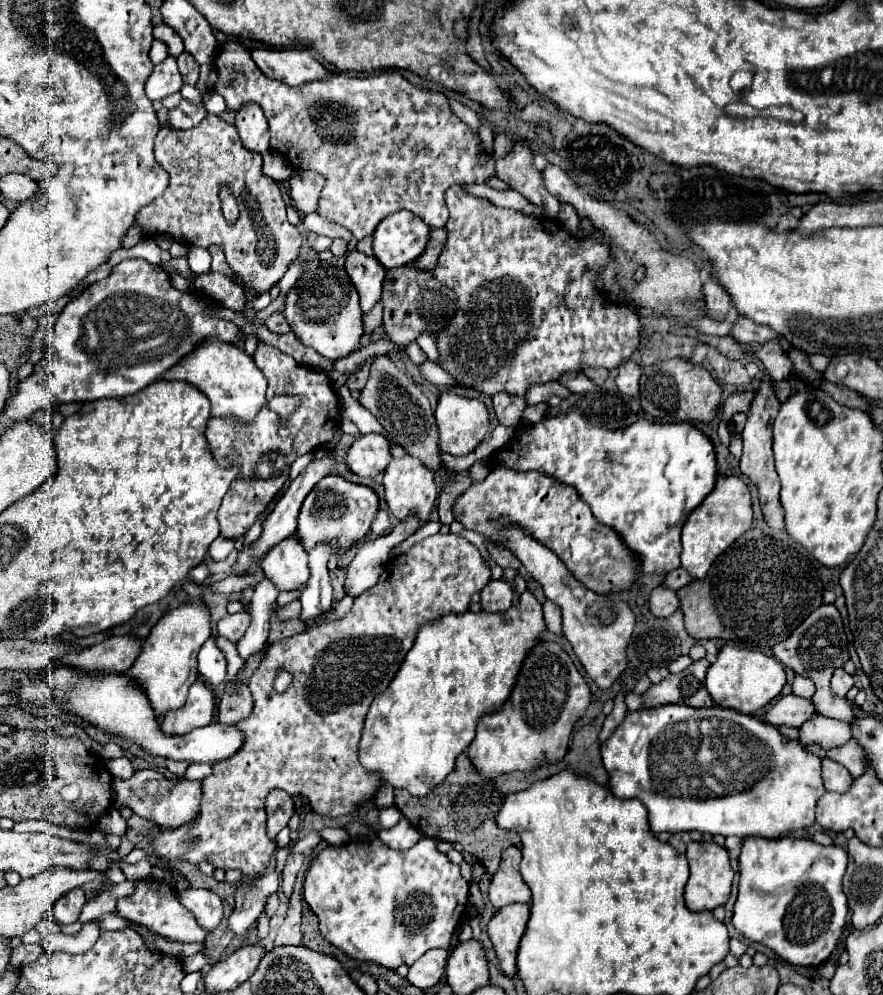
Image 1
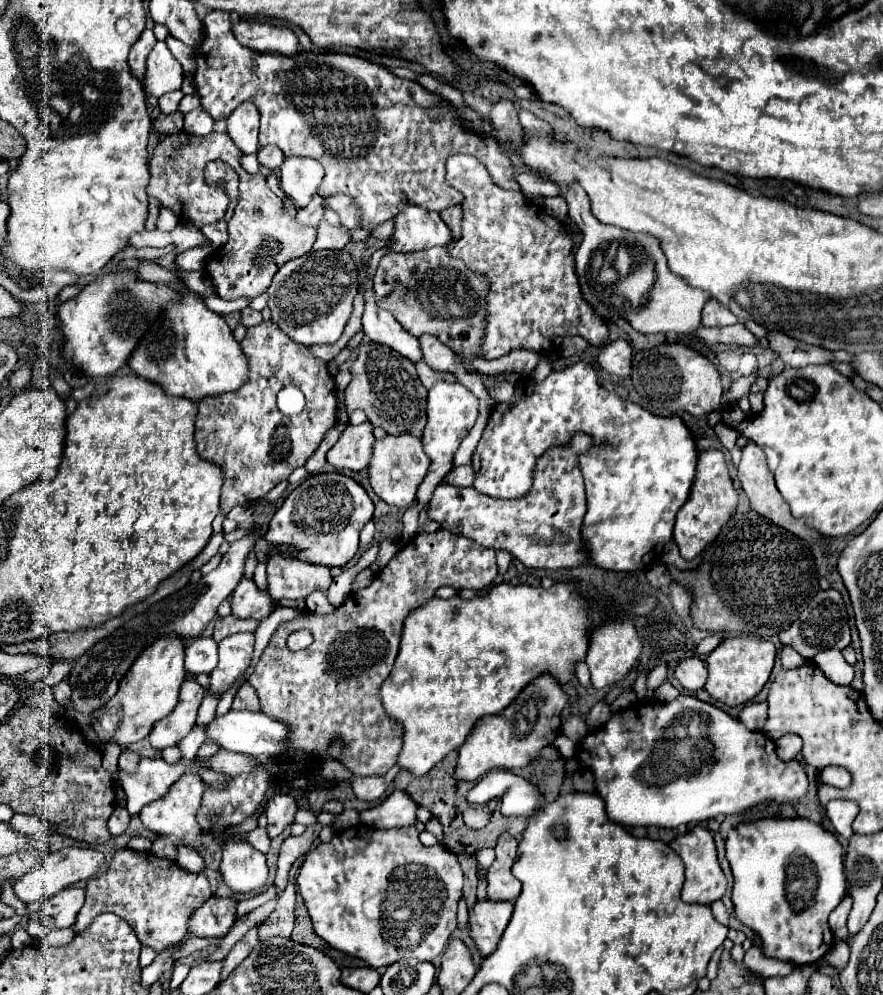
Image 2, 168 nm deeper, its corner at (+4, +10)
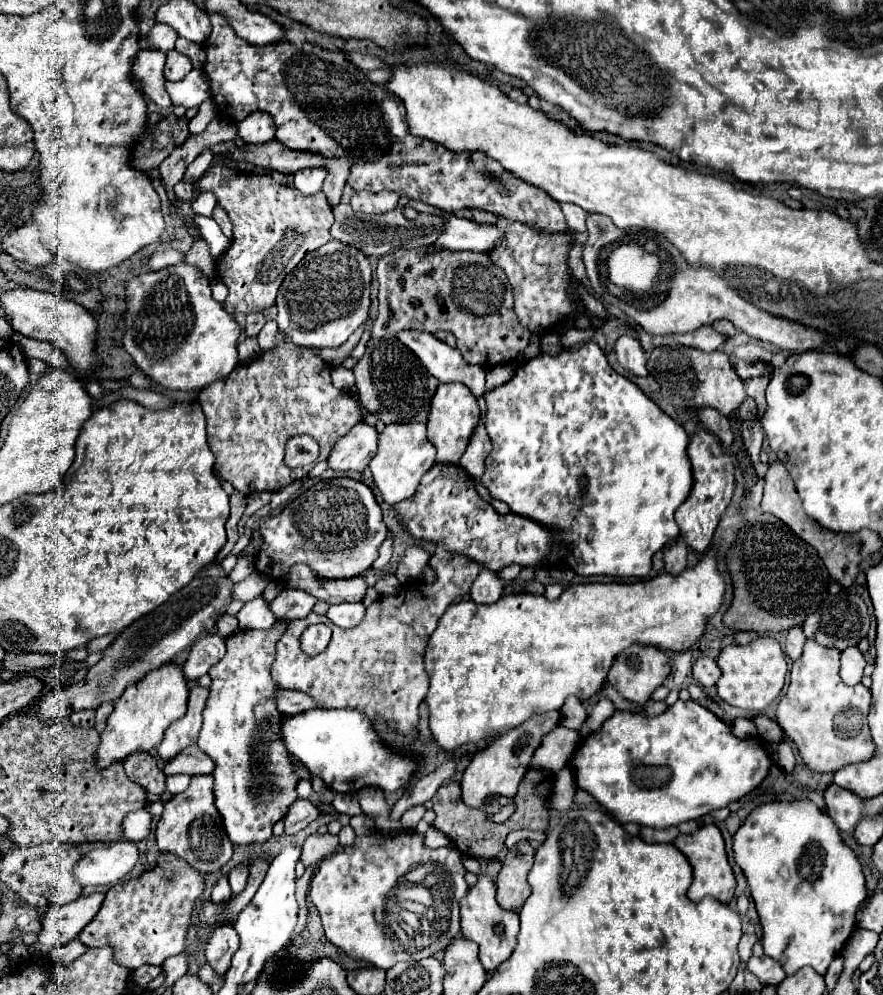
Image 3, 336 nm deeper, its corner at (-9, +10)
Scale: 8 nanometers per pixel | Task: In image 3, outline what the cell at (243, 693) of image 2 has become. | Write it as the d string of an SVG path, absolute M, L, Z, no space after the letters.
M281 690L277 692L277 706L283 714L293 716L297 712L307 712L315 708L315 700L311 700L305 692L295 692L295 690Z

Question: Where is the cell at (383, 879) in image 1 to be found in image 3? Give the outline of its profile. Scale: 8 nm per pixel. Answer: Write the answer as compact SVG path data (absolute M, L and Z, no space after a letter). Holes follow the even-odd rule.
M375 832L371 836L357 836L357 840L351 848L345 848L341 852L335 852L335 854L327 856L321 862L319 870L315 872L315 876L311 880L311 890L309 890L311 902L317 906L317 910L321 914L323 930L325 930L327 940L333 942L337 948L341 948L347 956L351 956L351 958L357 956L357 960L365 960L365 962L373 964L375 968L381 968L381 970L389 970L391 966L395 966L401 960L415 962L415 960L429 958L439 950L445 950L445 946L459 934L459 900L467 894L469 886L465 882L465 868L461 864L461 854L459 852L453 852L449 848L439 848L439 860L435 860L435 858L437 858L437 852L431 850L431 848L425 848L421 836L417 836L417 834L415 836L413 834L411 836L409 834L389 836L389 834L381 834L381 832ZM411 886L425 886L425 888L431 890L431 894L439 892L439 890L451 890L451 894L447 894L447 898L443 898L443 906L447 908L449 904L453 904L453 912L443 912L443 916L445 916L443 924L441 924L441 914L437 914L437 910L431 910L429 906L415 904L415 902L405 902L405 898L399 896L399 900L403 902L403 906L401 906L401 902L395 896L397 896L399 890L411 888ZM403 918L409 918L409 920L417 918L417 922L421 918L421 924L425 924L423 920L427 920L427 922L431 920L429 928L423 926L423 932L427 934L427 932L433 932L435 928L443 926L443 936L427 934L429 938L423 938L423 936L419 938L417 932Z

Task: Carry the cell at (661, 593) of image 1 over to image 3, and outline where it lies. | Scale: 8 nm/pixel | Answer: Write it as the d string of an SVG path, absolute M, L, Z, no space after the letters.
M677 538L665 546L665 570L671 574L679 574L687 566L687 544Z

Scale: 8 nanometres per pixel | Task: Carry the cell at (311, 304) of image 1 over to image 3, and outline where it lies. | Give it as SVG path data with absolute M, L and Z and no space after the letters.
M329 240L315 252L307 254L299 266L285 276L277 292L277 326L301 348L337 348L341 346L369 314L371 266L363 252Z

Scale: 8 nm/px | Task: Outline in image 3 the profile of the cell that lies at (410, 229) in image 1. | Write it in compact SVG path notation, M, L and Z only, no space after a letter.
M449 216L445 222L445 232L435 242L439 248L451 250L471 250L471 252L491 252L503 240L503 230L495 224L475 224L467 218Z

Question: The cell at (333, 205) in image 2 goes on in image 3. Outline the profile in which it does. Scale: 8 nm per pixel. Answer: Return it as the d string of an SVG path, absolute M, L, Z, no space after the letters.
M355 192L351 196L351 206L357 212L369 212L369 214L383 214L389 210L395 210L399 204L399 194L395 192Z

